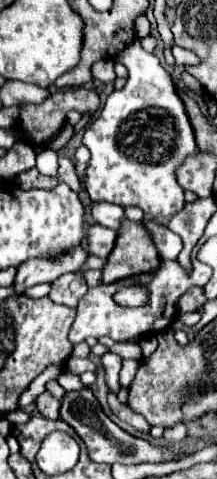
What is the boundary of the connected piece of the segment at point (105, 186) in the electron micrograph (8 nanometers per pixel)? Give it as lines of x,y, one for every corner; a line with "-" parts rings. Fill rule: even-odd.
135,38
135,42
127,42
119,56
113,58
127,68
127,84
123,90
111,92
101,114
91,122
91,126
83,134
83,146
91,152
91,162
87,168
87,192
91,200
107,200
119,206
139,206
145,216
151,218
169,218
177,214
185,200
183,188
175,180
175,168
193,152
197,152
193,128
187,120
183,102
175,94
175,86
171,82
169,72
159,64
159,58
151,52
145,52

